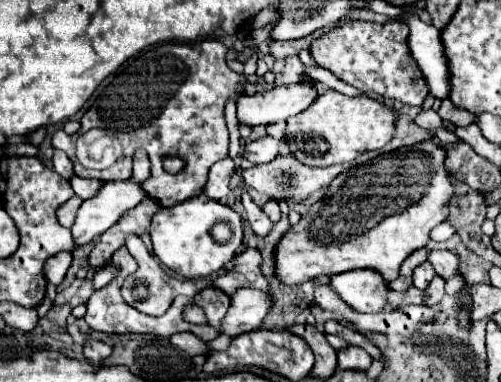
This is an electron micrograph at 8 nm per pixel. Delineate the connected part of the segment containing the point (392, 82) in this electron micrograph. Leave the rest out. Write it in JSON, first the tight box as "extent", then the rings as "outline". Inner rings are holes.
{"extent":[309,19,429,107],"outline":[[[401,19],[387,21],[383,25],[371,21],[347,21],[343,27],[335,27],[315,39],[309,53],[319,67],[331,71],[339,81],[353,85],[361,93],[375,91],[385,99],[397,99],[415,107],[423,103],[429,87],[409,51],[407,37],[409,27]]]}

